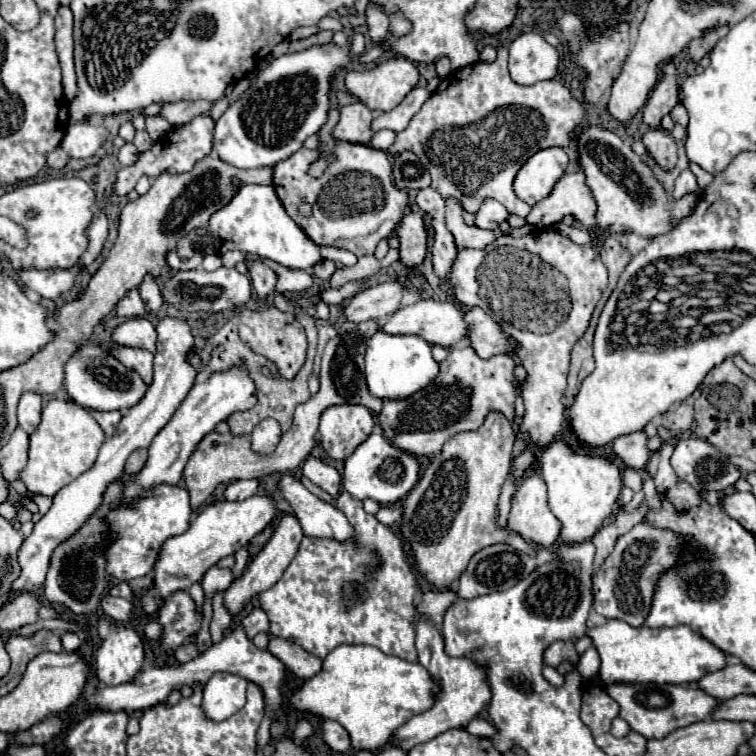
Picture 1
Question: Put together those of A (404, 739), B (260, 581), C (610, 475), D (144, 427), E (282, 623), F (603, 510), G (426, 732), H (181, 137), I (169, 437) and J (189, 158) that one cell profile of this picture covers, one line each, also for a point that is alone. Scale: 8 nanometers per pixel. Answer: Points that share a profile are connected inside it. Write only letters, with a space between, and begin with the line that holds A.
A G
B
C F
D
E
H J
I

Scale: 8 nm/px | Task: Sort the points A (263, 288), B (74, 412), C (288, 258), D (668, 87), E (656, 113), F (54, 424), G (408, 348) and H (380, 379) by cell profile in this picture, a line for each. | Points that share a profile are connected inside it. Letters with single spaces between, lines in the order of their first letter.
A
B F
C
D E
G H

